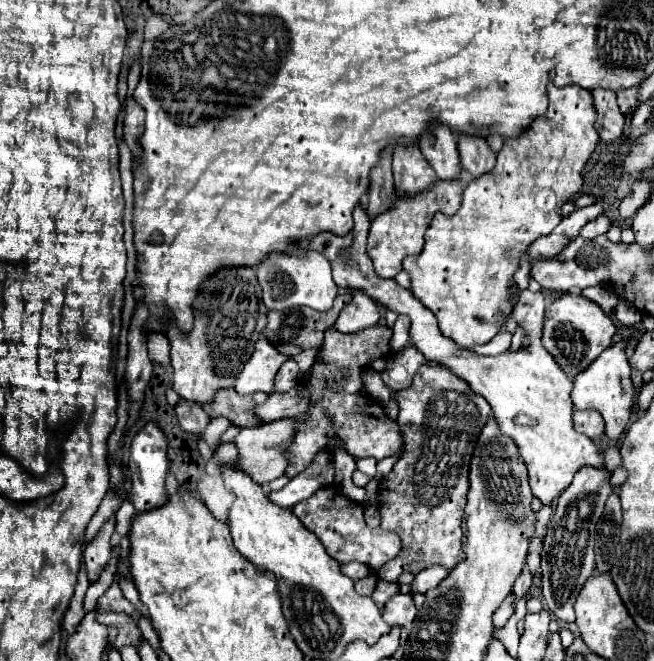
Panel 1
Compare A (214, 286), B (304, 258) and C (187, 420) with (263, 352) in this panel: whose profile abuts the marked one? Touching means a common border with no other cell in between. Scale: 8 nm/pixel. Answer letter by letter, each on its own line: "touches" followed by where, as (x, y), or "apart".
A: touches (246, 360)
B: apart
C: apart

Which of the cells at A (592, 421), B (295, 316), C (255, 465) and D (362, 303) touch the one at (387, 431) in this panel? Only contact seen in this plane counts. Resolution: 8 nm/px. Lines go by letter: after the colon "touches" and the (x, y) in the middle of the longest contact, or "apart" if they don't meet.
A: apart
B: touches (323, 335)
C: touches (287, 446)
D: touches (354, 331)

